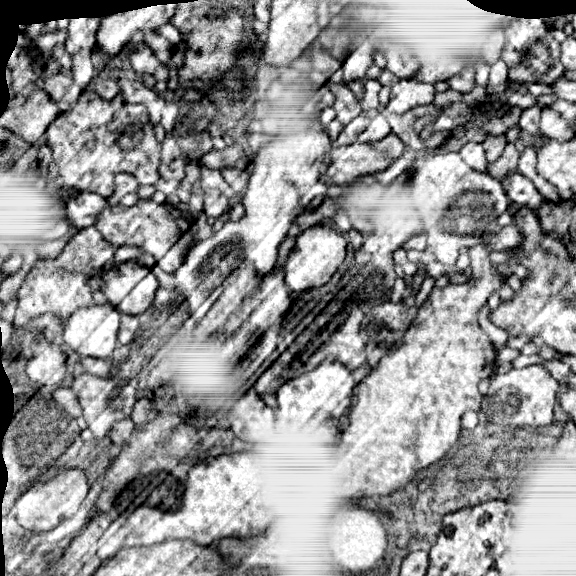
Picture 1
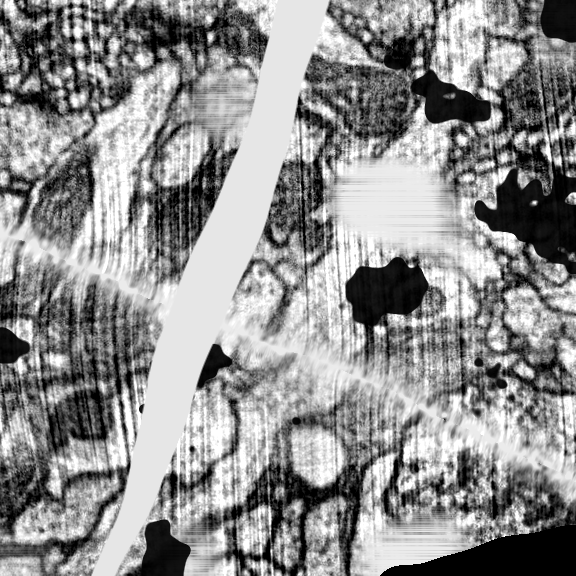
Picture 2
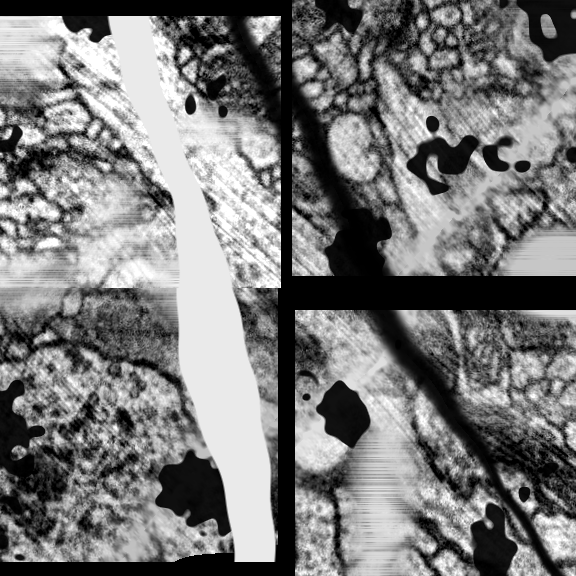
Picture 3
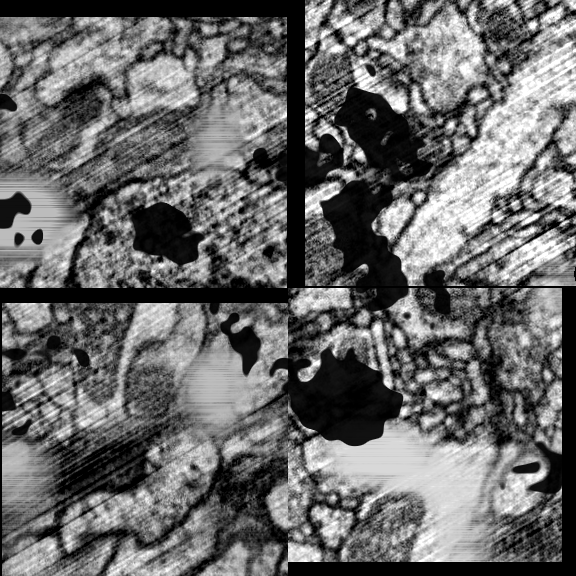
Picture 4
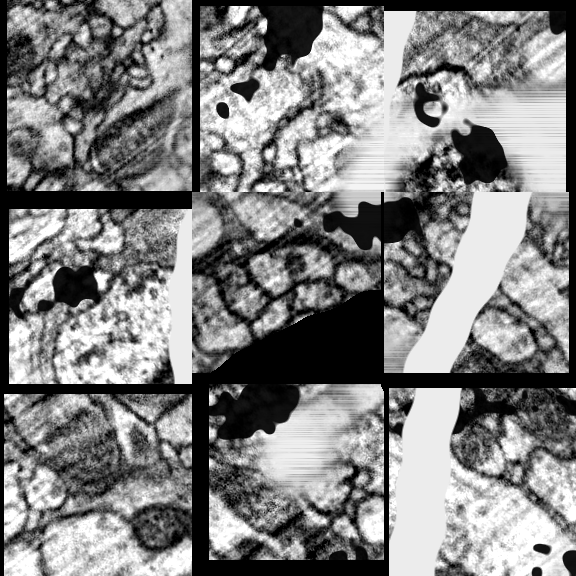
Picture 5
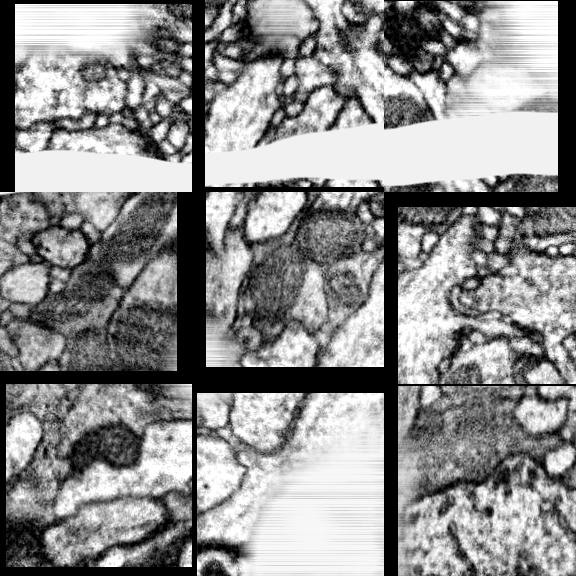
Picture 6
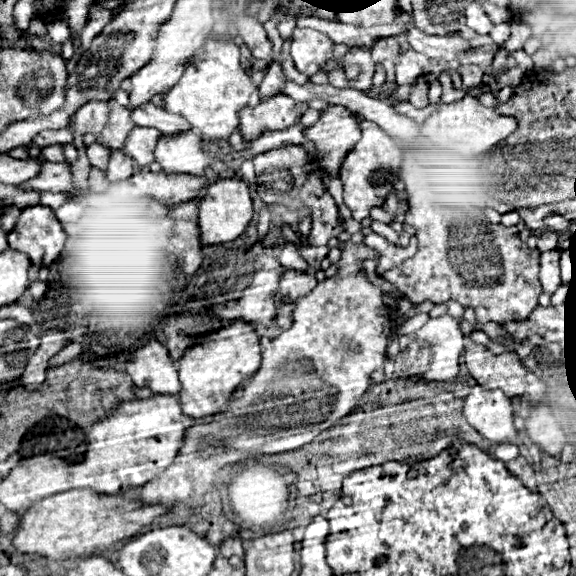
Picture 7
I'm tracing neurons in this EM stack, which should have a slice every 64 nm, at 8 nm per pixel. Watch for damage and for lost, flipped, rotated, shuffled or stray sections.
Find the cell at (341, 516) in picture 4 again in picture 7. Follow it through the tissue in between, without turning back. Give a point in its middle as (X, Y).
(38, 233)

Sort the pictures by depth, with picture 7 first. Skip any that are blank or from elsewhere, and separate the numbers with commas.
7, 1, 6, 5, 2, 3, 4

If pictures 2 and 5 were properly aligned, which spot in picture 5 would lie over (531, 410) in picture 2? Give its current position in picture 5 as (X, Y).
(115, 316)

